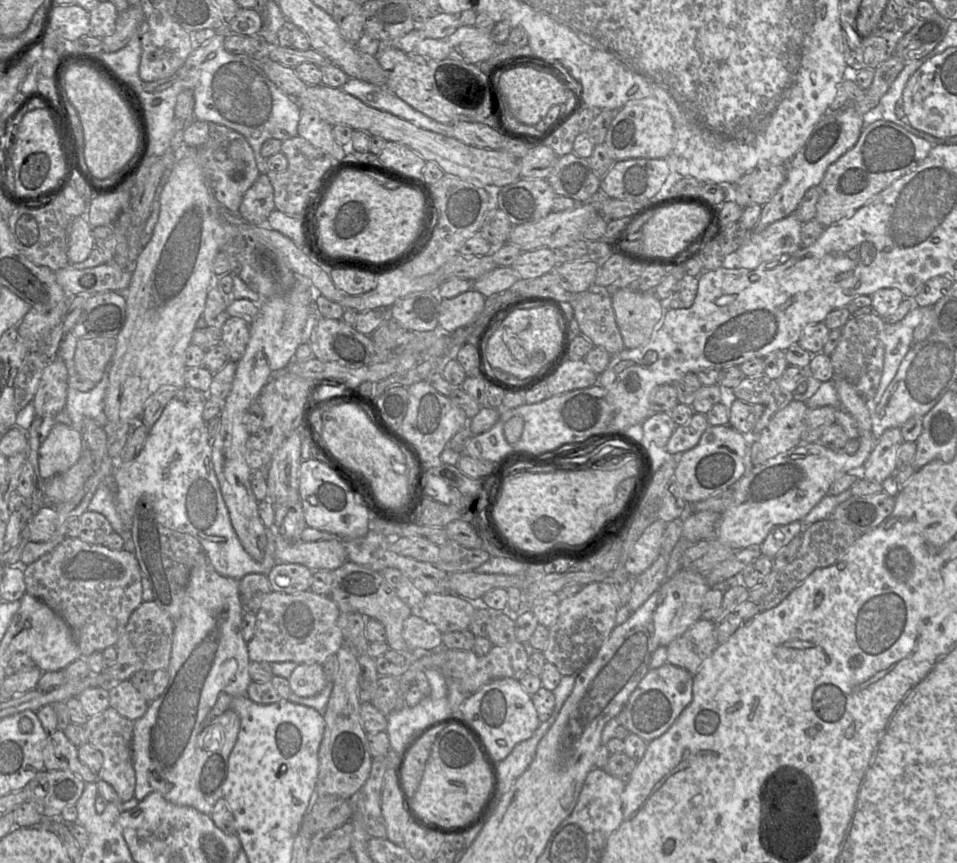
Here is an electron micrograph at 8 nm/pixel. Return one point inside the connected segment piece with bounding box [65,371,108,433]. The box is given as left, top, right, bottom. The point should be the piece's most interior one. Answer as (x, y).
(80, 405)

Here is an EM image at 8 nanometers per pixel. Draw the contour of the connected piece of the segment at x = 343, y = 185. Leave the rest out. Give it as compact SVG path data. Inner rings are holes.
M345 170L341 172L334 179L331 186L328 188L325 194L324 200L320 208L316 213L314 225L315 225L317 244L330 257L338 258L338 257L356 256L356 257L366 258L374 262L383 262L392 257L399 255L410 246L410 244L415 239L420 229L422 211L423 211L423 196L419 191L404 186L398 186L398 188L395 190L386 189L385 187L375 182L370 176L366 175L366 173L361 173L353 170Z

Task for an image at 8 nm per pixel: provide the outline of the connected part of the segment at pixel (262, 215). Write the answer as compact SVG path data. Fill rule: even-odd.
M260 174L245 192L238 212L248 223L265 224L274 207L274 191L266 174Z

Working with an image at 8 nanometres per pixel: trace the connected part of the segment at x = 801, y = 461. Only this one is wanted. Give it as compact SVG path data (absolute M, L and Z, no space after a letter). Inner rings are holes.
M833 377L838 394L839 406L847 411L857 422L859 427L859 449L853 455L843 451L834 451L819 443L799 443L798 446L777 455L760 465L751 465L752 469L736 481L732 489L732 501L721 513L716 539L731 547L734 551L750 547L761 546L768 533L774 526L786 525L794 521L801 521L828 494L828 490L835 479L847 473L860 472L877 440L872 434L869 401L864 399L856 389L846 380Z

